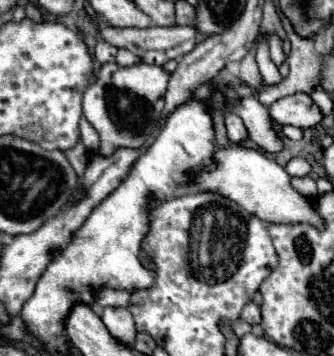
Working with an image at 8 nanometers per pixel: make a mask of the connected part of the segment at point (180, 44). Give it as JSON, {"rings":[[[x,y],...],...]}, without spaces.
{"rings":[[[100,24],[98,34],[100,34],[102,40],[110,42],[112,46],[128,48],[142,62],[158,64],[158,66],[164,66],[168,60],[174,60],[174,58],[180,58],[180,56],[188,54],[198,42],[198,34],[196,34],[196,30],[192,26],[170,26],[170,28],[150,26],[148,30],[140,30],[140,28],[114,28],[110,24]]]}

